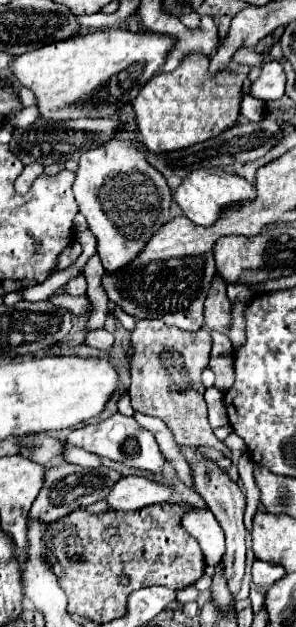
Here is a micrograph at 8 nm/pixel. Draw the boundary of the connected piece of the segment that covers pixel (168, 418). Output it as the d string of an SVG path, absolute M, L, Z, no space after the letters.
M142 319L136 321L136 329L132 331L132 349L130 401L134 411L160 417L172 429L176 443L182 447L208 445L230 459L232 451L224 445L224 441L216 439L214 431L208 425L204 401L206 389L200 381L200 375L208 367L210 359L210 331L200 329L196 333L190 333L176 327L166 327L164 321L158 319Z

